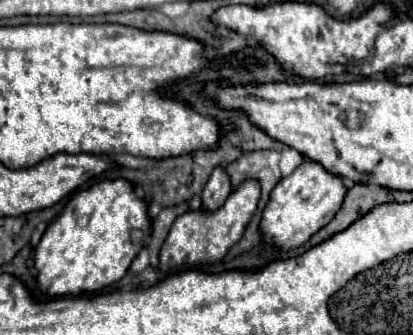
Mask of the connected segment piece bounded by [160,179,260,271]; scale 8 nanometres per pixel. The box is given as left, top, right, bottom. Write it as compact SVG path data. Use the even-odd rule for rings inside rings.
M248 179L246 183L240 183L230 193L230 197L226 199L226 203L220 209L216 209L216 211L198 209L198 211L188 211L188 213L180 215L174 221L174 225L162 245L160 269L168 271L174 267L182 269L182 267L196 267L202 263L220 261L228 253L228 249L242 237L246 225L250 223L250 219L258 207L258 201L260 201L258 179Z

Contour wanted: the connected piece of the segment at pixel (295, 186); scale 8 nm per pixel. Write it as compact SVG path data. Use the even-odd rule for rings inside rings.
M306 159L300 167L296 167L288 177L280 179L278 185L270 193L270 203L262 215L262 233L266 241L292 249L306 243L318 229L322 229L342 207L342 199L346 197L346 185L342 177L328 173L318 161Z

